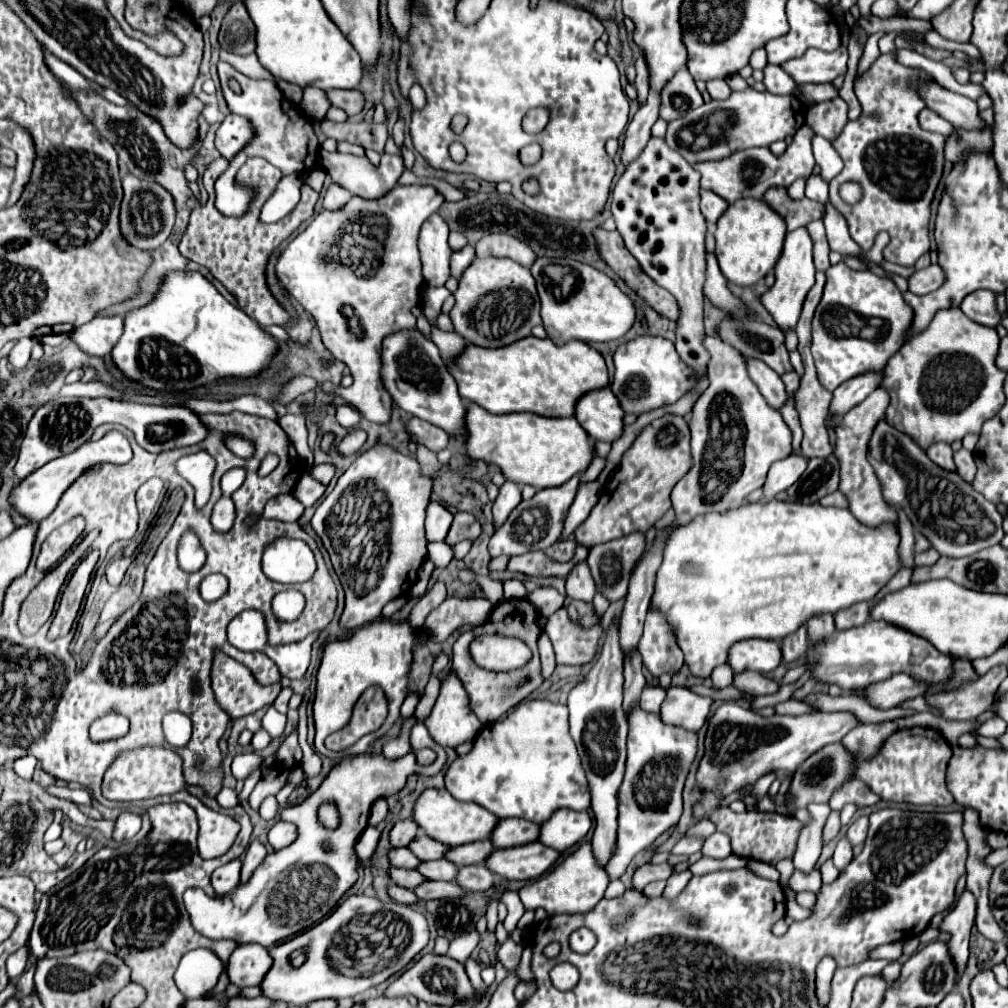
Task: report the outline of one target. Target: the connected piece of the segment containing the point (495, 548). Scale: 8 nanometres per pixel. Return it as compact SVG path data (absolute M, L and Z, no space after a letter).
M572 476L572 480L568 480L568 484L538 490L530 500L522 500L510 512L510 516L502 524L502 528L498 528L494 532L494 536L490 538L490 544L488 544L490 556L492 558L502 556L502 554L518 556L518 554L526 554L530 550L546 550L548 546L552 546L560 538L560 532L564 528L564 518L568 514L570 504L574 502L578 484L580 484L580 476Z

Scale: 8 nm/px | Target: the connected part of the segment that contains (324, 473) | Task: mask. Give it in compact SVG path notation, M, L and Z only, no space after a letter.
M320 464L320 466L312 466L310 468L310 474L314 476L314 478L318 478L318 482L322 482L322 484L330 484L330 480L334 477L334 466L330 466L330 464Z

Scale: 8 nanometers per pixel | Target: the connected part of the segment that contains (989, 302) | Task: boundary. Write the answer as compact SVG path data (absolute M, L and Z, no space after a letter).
M976 290L970 296L964 298L964 302L960 304L962 312L984 326L998 326L1002 314L996 308L996 294L988 292L988 290Z

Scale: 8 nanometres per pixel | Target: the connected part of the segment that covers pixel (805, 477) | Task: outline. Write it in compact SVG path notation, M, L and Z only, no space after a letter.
M834 454L826 458L812 458L800 480L786 490L788 500L802 504L818 502L822 496L838 488L838 480L840 480L838 474L840 474L840 464Z

